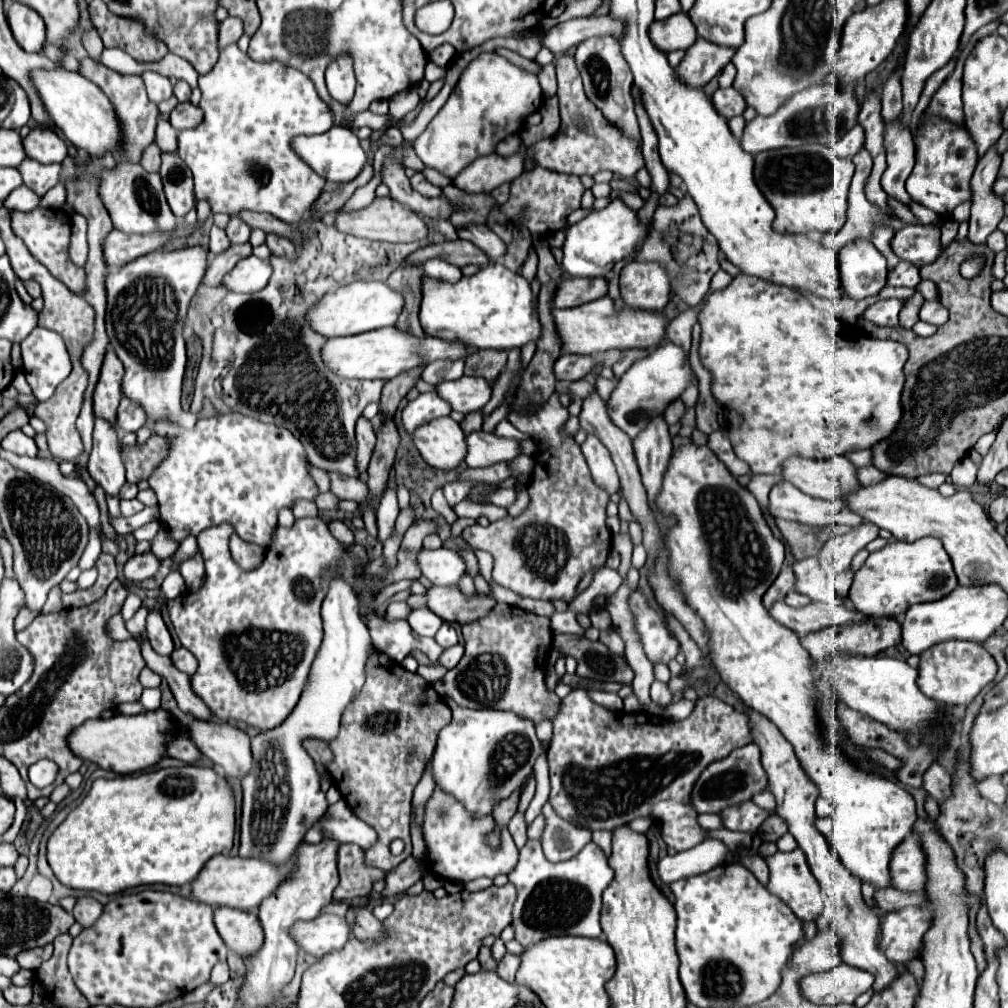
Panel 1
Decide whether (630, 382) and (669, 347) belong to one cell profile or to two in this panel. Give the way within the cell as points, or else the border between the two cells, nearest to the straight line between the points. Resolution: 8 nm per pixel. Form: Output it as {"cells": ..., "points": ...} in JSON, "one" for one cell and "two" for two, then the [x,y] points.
{"cells":"one","points":[[652,365]]}

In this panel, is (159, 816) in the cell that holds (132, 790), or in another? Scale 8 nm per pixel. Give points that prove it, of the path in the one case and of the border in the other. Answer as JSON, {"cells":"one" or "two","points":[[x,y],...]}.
{"cells":"one","points":[[143,806]]}

